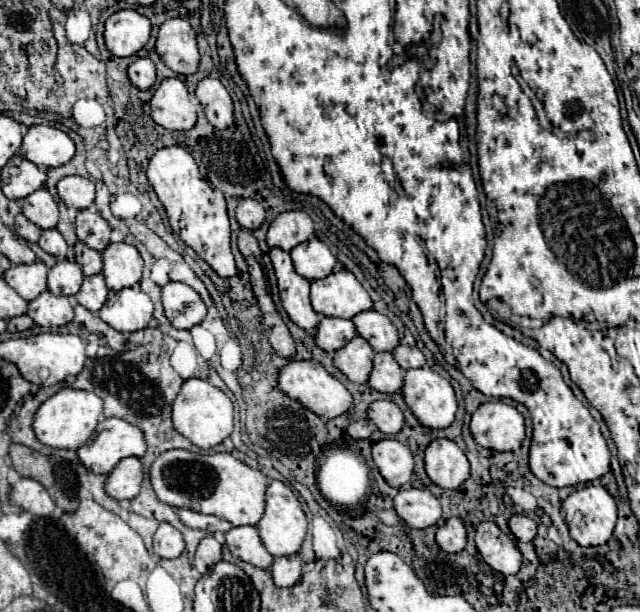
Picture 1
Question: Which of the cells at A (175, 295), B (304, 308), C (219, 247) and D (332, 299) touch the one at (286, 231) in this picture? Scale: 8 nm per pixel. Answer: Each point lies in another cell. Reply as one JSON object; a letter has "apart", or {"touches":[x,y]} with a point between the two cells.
{"A":"apart","B":{"touches":[281,248]},"C":"apart","D":"apart"}

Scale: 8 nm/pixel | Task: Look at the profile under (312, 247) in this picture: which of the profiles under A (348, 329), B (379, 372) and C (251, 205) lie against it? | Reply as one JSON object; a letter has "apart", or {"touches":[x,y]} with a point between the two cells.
{"A":"apart","B":"apart","C":"apart"}

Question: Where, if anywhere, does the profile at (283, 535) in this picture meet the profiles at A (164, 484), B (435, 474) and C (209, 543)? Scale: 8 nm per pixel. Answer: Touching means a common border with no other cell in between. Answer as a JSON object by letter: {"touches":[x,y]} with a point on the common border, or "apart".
{"A":{"touches":[265,505]},"B":"apart","C":"apart"}

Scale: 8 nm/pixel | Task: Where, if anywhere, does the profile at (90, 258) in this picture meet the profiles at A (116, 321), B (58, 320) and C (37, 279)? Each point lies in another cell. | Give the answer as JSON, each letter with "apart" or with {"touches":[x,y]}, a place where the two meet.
{"A":"apart","B":"apart","C":"apart"}

